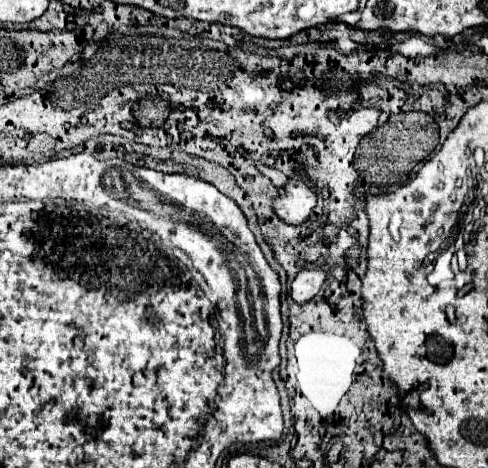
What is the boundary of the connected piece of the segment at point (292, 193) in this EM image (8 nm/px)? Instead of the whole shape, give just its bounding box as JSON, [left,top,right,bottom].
[274,177,316,225]

